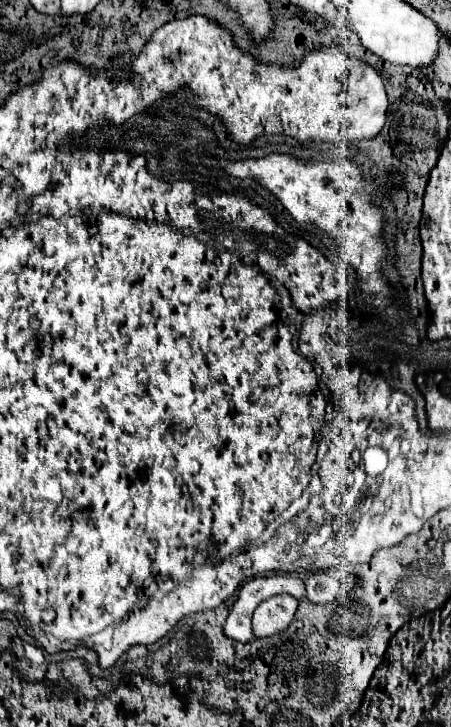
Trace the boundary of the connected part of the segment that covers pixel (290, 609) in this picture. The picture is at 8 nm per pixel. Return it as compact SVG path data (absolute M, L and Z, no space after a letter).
M280 594L268 600L262 600L258 604L258 608L252 614L254 638L264 638L264 636L270 636L288 628L296 606L294 606L294 600L286 602L286 598L292 598L292 596Z

